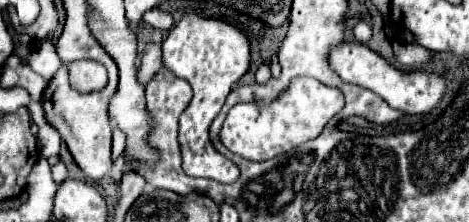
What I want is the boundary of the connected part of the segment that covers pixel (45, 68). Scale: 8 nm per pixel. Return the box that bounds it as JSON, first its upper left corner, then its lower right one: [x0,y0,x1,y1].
[27,40,61,82]

